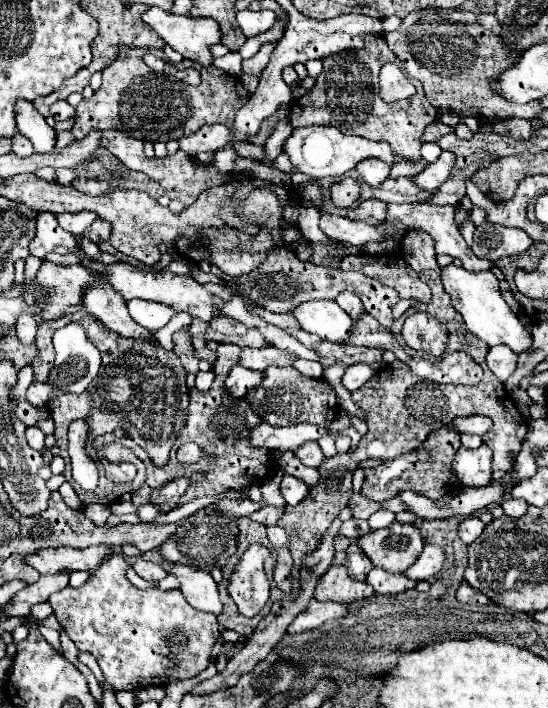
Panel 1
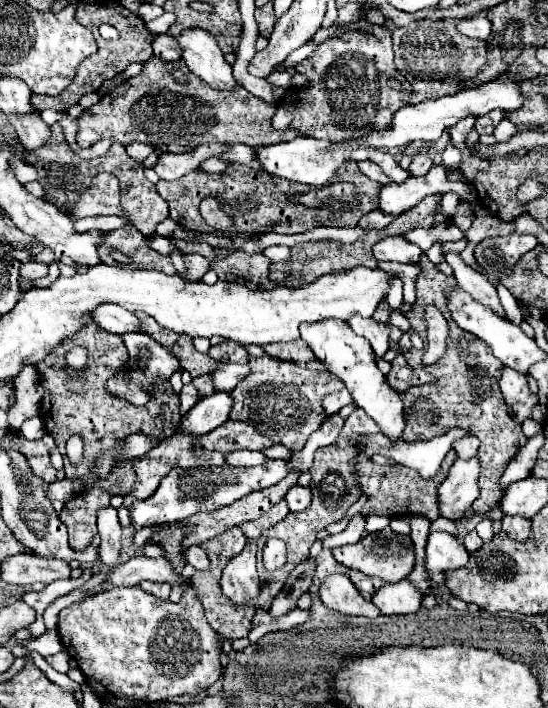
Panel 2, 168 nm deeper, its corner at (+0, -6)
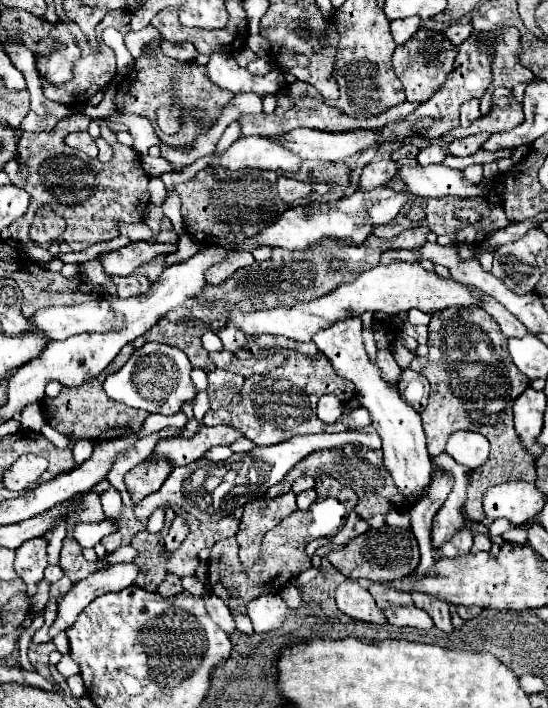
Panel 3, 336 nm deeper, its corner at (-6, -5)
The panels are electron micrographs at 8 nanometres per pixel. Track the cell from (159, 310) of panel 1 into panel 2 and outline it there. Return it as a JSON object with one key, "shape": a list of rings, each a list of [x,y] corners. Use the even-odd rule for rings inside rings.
{"shape":[[[102,304],[94,310],[94,322],[112,334],[124,334],[124,332],[136,332],[144,326],[144,320],[138,318],[134,312],[116,306],[116,304]]]}

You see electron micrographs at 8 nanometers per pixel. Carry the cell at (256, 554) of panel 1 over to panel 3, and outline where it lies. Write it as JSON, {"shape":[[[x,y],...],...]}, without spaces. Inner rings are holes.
{"shape":[[[292,491],[268,499],[256,499],[244,507],[244,515],[240,519],[240,529],[236,533],[240,545],[240,561],[250,567],[260,553],[260,541],[268,529],[274,529],[284,517],[296,511],[296,495]]]}

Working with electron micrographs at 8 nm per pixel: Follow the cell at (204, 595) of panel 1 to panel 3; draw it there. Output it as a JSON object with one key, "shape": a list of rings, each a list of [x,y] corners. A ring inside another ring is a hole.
{"shape":[[[116,563],[72,585],[72,589],[62,597],[56,609],[56,621],[50,627],[50,637],[56,637],[56,633],[72,627],[76,617],[90,605],[90,601],[94,601],[104,593],[122,591],[124,587],[134,583],[136,575],[138,567],[134,563]]]}

